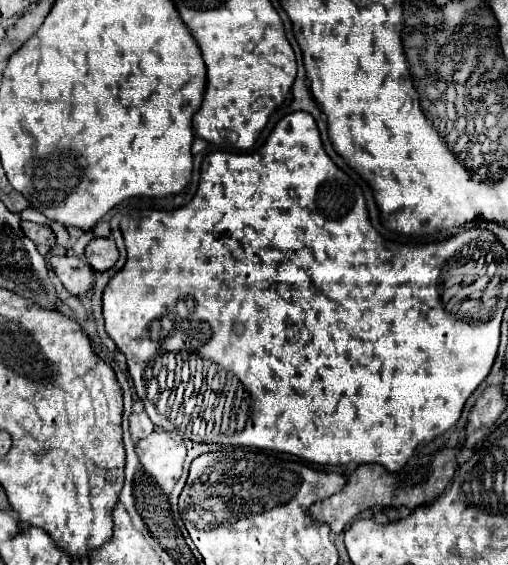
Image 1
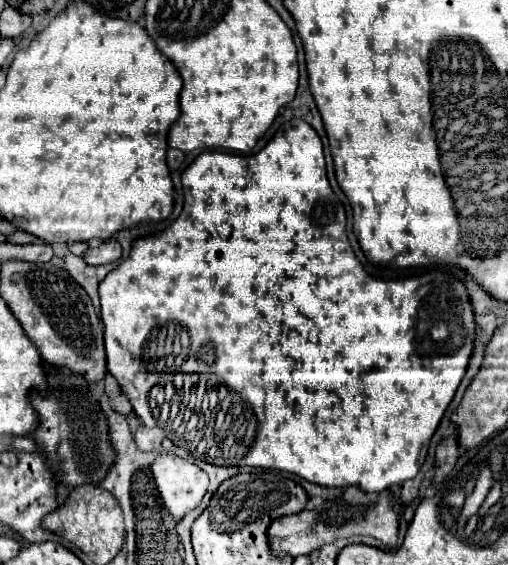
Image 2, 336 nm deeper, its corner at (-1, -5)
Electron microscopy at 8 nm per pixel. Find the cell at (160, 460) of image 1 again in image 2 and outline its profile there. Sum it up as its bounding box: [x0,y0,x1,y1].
[150,452,206,520]

